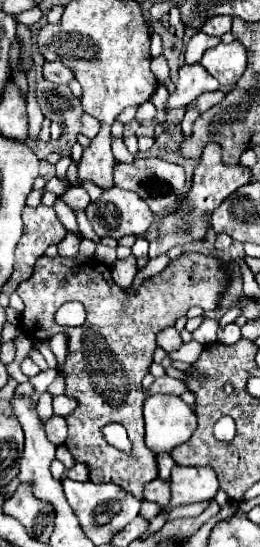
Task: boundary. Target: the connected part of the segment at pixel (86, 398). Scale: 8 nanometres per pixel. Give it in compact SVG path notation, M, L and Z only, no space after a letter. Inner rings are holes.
M184 253L178 261L172 261L162 273L146 279L140 289L130 293L120 289L106 265L96 265L90 273L80 267L72 273L72 259L66 257L40 257L36 273L18 285L26 309L22 313L22 329L32 339L32 323L38 325L38 333L66 333L68 357L62 367L66 377L66 397L78 401L78 407L66 415L68 423L68 451L78 463L88 465L92 483L114 483L136 499L144 499L144 485L158 477L156 455L144 443L144 389L142 377L148 373L152 353L156 347L158 331L174 325L194 305L202 305L204 311L218 309L220 299L226 293L230 281L228 263L206 257L200 253ZM66 301L80 301L86 307L86 323L80 327L62 327L54 321L54 313ZM106 423L120 423L126 427L132 441L132 451L122 453L102 437Z

